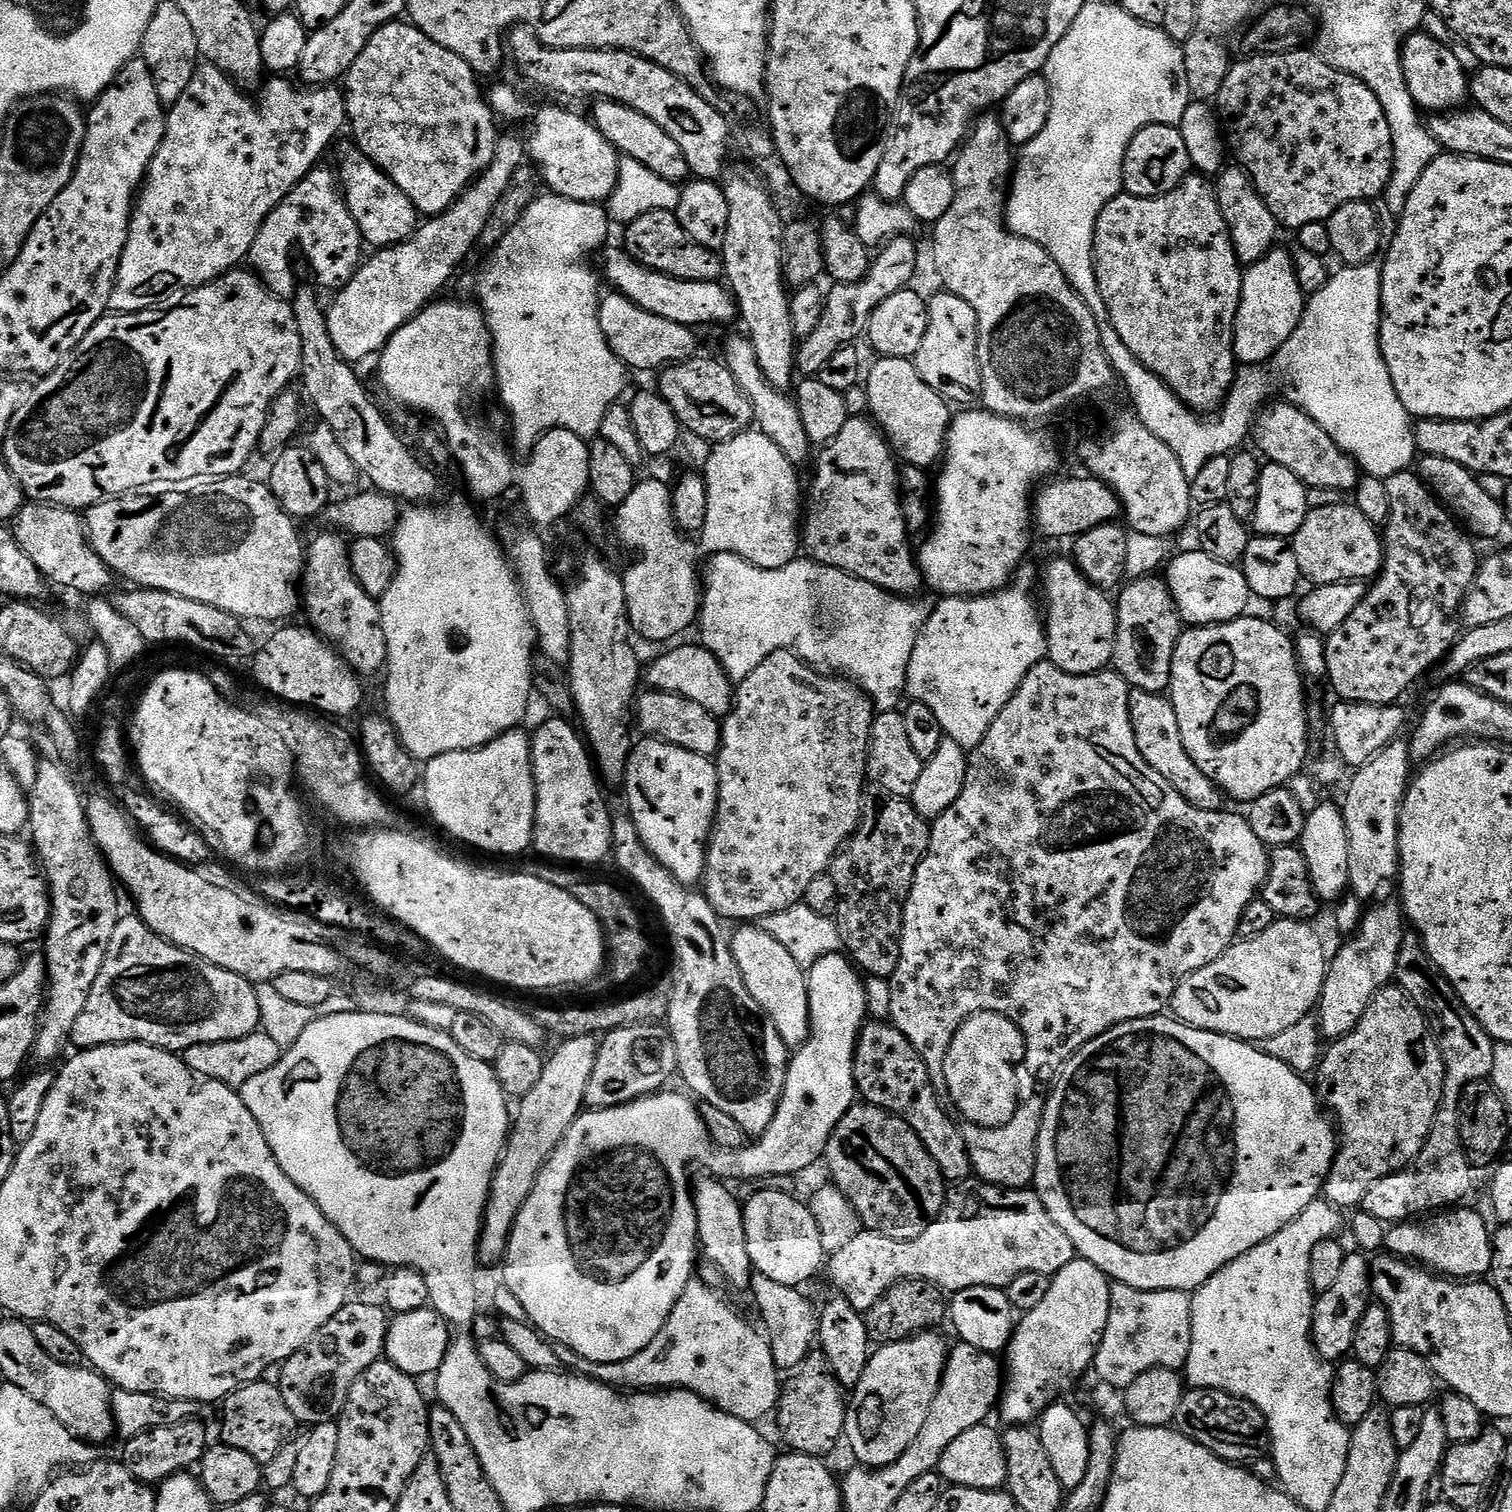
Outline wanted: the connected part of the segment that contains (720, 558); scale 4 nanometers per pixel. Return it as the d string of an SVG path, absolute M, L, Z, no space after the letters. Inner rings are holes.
M718 553L706 565L708 569L705 567L702 572L698 640L722 662L722 670L726 670L732 681L744 680L770 654L792 652L816 671L835 674L858 685L877 713L894 712L901 707L908 687L910 654L914 654L918 634L932 613L933 601L894 596L848 572L817 564L811 558L794 559L778 570L762 570L738 558L738 554Z

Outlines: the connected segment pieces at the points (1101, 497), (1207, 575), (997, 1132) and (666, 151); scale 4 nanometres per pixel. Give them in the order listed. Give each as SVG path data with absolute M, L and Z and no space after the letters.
M1091 474L1064 476L1061 480L1049 479L1039 485L1032 502L1032 519L1037 533L1052 540L1064 540L1086 534L1094 526L1111 524L1122 516L1120 500L1109 484L1104 484Z
M1193 550L1184 552L1181 556L1173 555L1167 561L1167 568L1168 590L1185 625L1225 624L1231 620L1239 620L1249 611L1248 603L1253 603L1250 586L1243 571L1236 564L1227 564L1210 558L1205 552Z
M1020 1106L1013 1116L1013 1120L997 1128L973 1127L964 1132L966 1146L970 1150L972 1171L986 1184L996 1184L1000 1188L1026 1188L1036 1179L1036 1147L1040 1141L1040 1118L1042 1112L1039 1107L1026 1108Z
M597 99L590 113L590 119L597 130L604 135L606 142L610 142L621 157L642 162L646 170L654 170L658 178L666 178L666 182L680 186L689 179L688 163L682 158L682 149L674 143L674 138L666 134L653 122L646 118L646 114L638 114L638 110L630 110L630 106L619 104L613 100Z

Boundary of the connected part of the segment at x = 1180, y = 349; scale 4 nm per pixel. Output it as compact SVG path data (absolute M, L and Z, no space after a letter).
M1189 174L1174 190L1161 196L1115 196L1109 204L1104 205L1102 214L1098 214L1098 222L1094 230L1094 262L1098 290L1102 294L1102 302L1106 302L1108 321L1118 330L1122 342L1126 342L1126 350L1146 366L1162 383L1176 395L1180 401L1197 414L1212 414L1223 408L1224 400L1236 380L1238 361L1234 350L1234 326L1240 305L1240 295L1244 285L1244 274L1240 260L1234 254L1234 246L1230 242L1230 230L1226 226L1226 218L1222 218L1222 210L1216 201L1213 185L1203 175Z

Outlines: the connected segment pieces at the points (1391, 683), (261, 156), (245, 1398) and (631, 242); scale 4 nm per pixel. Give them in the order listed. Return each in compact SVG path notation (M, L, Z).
M1415 471L1394 474L1384 481L1384 489L1388 503L1388 521L1382 525L1384 567L1371 581L1354 614L1350 614L1338 630L1327 633L1324 646L1327 683L1332 683L1341 701L1353 704L1397 703L1399 696L1423 672L1443 661L1461 635L1464 599L1480 568L1481 557L1476 556L1473 537L1457 523Z
M201 63L199 67L196 69L196 73L194 74L194 78L190 78L190 86L186 86L186 91L182 93L182 98L178 98L178 102L176 104L171 105L167 109L166 119L168 125L166 126L166 134L162 138L162 142L158 146L158 150L154 154L154 158L152 159L151 164L148 166L148 174L147 177L138 193L138 199L135 201L133 210L132 210L132 221L130 222L130 226L128 227L128 241L126 242L126 246L124 247L124 253L122 254L122 258L120 259L120 269L118 270L118 274L116 275L116 281L114 282L114 290L110 294L110 302L108 303L109 309L113 313L119 314L122 312L141 312L142 310L146 310L147 308L159 308L165 302L171 301L173 298L179 297L181 294L188 292L192 288L201 288L203 284L209 284L212 280L218 279L222 274L226 274L227 272L231 272L232 269L241 267L247 261L248 251L250 250L250 246L254 242L254 238L258 234L258 230L262 226L262 222L266 222L266 218L271 214L271 212L276 209L287 196L291 194L294 190L294 186L298 182L302 182L302 178L306 178L308 173L312 171L313 168L317 167L321 163L320 155L323 154L324 151L331 149L333 147L334 141L341 135L340 131L345 131L346 128L346 109L344 106L344 98L345 93L343 91L339 92L339 87L336 86L299 86L300 88L295 88L294 85L291 84L291 79L288 78L272 78L272 81L265 83L263 87L259 89L258 95L260 94L260 101L255 104L254 101L251 100L252 96L245 94L242 89L222 70L216 68L214 65L209 63Z
M261 1382L247 1384L237 1392L231 1392L222 1401L222 1408L224 1413L220 1416L219 1439L250 1454L250 1458L257 1460L261 1466L268 1464L270 1458L282 1450L284 1443L292 1439L298 1428L298 1422L294 1414L290 1414L290 1406L286 1406L286 1398L282 1398L279 1387Z
M675 211L642 214L623 229L624 244L628 255L642 266L683 280L698 282L719 281L724 275L724 262L720 252L711 252L706 246L698 246L682 230Z

